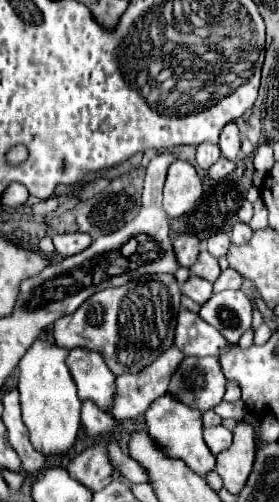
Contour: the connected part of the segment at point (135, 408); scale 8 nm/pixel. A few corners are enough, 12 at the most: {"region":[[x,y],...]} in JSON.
{"region":[[171,346],[149,368],[117,376],[111,416],[135,420],[167,392],[185,354]]}

